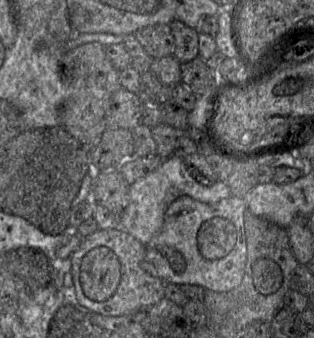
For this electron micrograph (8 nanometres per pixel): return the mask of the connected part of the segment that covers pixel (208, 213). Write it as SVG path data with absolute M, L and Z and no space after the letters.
M183 196L173 201L165 211L164 221L160 231L146 245L146 255L144 262L150 262L155 267L155 277L160 278L164 283L173 283L178 286L185 284L197 285L207 291L228 292L237 288L244 277L247 262L247 239L244 228L244 214L247 211L243 197L229 196L217 203L202 203L189 196Z

